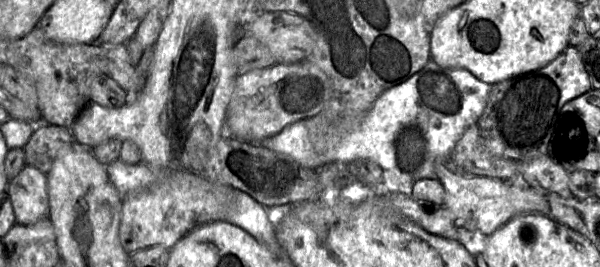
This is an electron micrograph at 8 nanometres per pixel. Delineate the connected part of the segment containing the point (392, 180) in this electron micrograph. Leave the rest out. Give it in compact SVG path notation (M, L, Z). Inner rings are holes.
M430 59L407 81L388 89L379 96L357 127L338 142L332 142L332 138L326 131L325 121L321 115L317 115L293 123L279 134L259 144L274 152L288 155L299 165L307 168L319 168L332 162L350 163L355 159L373 161L382 168L383 182L390 193L399 192L411 195L412 186L416 181L437 178L436 160L447 158L465 130L478 123L491 88L491 84L480 81L467 69L443 68Z

